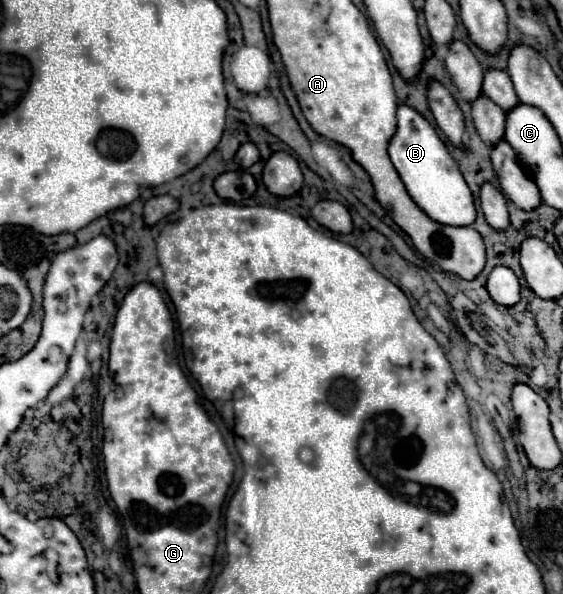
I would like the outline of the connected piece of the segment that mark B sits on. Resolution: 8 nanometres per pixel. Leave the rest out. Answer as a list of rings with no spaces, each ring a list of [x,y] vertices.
[[[399,105],[397,109],[397,131],[389,141],[389,157],[401,175],[413,201],[437,223],[443,225],[471,225],[475,221],[473,193],[467,187],[455,159],[447,151],[445,143],[439,139],[437,131],[423,119],[415,109]]]

